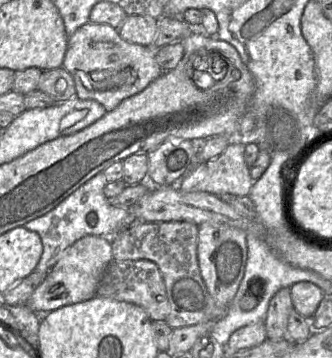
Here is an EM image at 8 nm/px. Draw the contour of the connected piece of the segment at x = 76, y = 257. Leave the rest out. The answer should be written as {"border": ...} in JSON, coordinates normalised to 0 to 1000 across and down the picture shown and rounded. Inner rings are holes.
{"border":[[[262,656],[205,690],[75,846],[102,872],[154,872],[199,852],[277,835],[313,754],[340,726],[331,662]]]}

